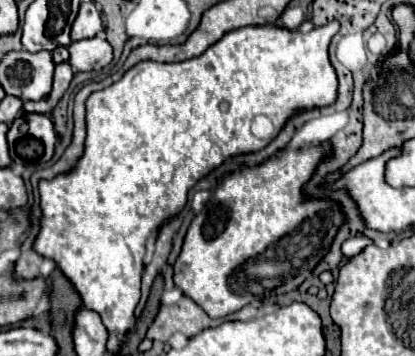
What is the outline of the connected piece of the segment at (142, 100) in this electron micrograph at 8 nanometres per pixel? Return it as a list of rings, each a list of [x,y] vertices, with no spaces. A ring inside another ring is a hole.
[[[331,21],[331,23],[327,23],[327,25],[321,25],[321,27],[315,27],[315,29],[311,29],[311,31],[309,31],[309,33],[301,33],[301,31],[291,31],[291,29],[285,29],[285,27],[277,27],[277,25],[255,25],[255,27],[253,27],[253,25],[247,25],[247,27],[241,27],[241,29],[235,29],[235,31],[229,31],[229,33],[225,33],[225,37],[223,37],[223,39],[221,39],[221,41],[217,41],[217,43],[215,43],[215,45],[211,45],[211,47],[209,47],[209,49],[207,49],[207,51],[205,51],[205,53],[201,53],[201,55],[199,55],[199,57],[193,57],[193,59],[189,59],[189,61],[181,61],[181,63],[155,63],[155,61],[141,61],[141,63],[137,63],[137,65],[135,65],[135,67],[133,67],[133,69],[129,69],[129,71],[127,71],[127,73],[125,73],[125,75],[123,75],[123,77],[121,77],[121,79],[119,79],[119,81],[117,81],[117,83],[113,83],[113,85],[109,85],[109,87],[107,87],[107,89],[103,89],[103,91],[95,91],[95,93],[93,93],[93,95],[91,95],[91,97],[89,97],[89,101],[87,101],[87,141],[85,141],[85,155],[83,155],[83,157],[81,157],[81,159],[79,159],[79,163],[77,163],[77,165],[75,165],[75,169],[73,169],[73,171],[71,171],[71,173],[65,173],[65,175],[57,175],[57,177],[55,177],[55,179],[53,179],[53,181],[41,181],[41,183],[39,183],[39,193],[41,193],[41,211],[43,211],[43,219],[41,219],[41,231],[39,231],[39,235],[37,235],[37,241],[35,241],[35,249],[37,249],[37,253],[41,253],[41,255],[43,255],[43,257],[47,257],[47,259],[53,259],[53,261],[55,261],[55,263],[57,263],[57,265],[59,265],[59,269],[61,269],[61,271],[63,271],[63,273],[65,273],[65,275],[67,275],[67,277],[69,277],[69,279],[71,279],[71,281],[73,281],[73,285],[75,285],[75,289],[77,289],[77,293],[81,293],[81,299],[83,299],[83,301],[85,301],[85,307],[87,307],[87,309],[91,309],[91,311],[97,311],[97,313],[99,313],[99,315],[101,315],[101,319],[103,319],[103,323],[105,323],[105,327],[107,327],[107,329],[109,329],[109,331],[113,331],[113,333],[117,333],[117,335],[121,335],[121,337],[123,337],[123,339],[125,339],[125,337],[127,337],[127,333],[129,333],[129,331],[131,331],[131,327],[133,327],[133,325],[135,325],[135,307],[137,307],[137,303],[139,303],[139,299],[141,299],[141,275],[143,275],[143,255],[145,255],[145,243],[147,243],[147,239],[149,239],[149,235],[151,235],[151,233],[153,233],[153,229],[157,229],[157,227],[159,227],[159,225],[161,225],[161,223],[165,223],[165,221],[169,221],[169,219],[173,219],[173,217],[175,217],[175,215],[177,215],[177,213],[179,213],[179,211],[181,211],[181,209],[183,209],[183,205],[185,205],[185,203],[187,203],[187,193],[189,193],[189,189],[191,189],[191,187],[193,187],[193,185],[195,185],[195,183],[197,183],[197,181],[199,181],[199,179],[203,179],[203,177],[205,177],[205,175],[207,175],[207,173],[211,173],[211,171],[213,171],[213,169],[217,169],[217,167],[219,167],[219,165],[221,165],[221,163],[223,163],[223,161],[227,161],[227,159],[229,159],[229,157],[233,157],[233,155],[239,155],[239,153],[249,153],[249,151],[259,151],[259,149],[263,149],[263,147],[265,147],[265,145],[267,145],[267,143],[269,143],[269,141],[271,141],[271,139],[273,139],[273,137],[275,137],[275,135],[277,135],[277,133],[279,133],[279,131],[281,131],[281,129],[283,129],[283,127],[285,127],[285,123],[287,123],[287,121],[289,121],[289,117],[291,117],[291,115],[295,115],[295,113],[301,113],[301,111],[309,111],[309,109],[315,109],[315,107],[327,107],[327,105],[333,105],[333,103],[335,103],[335,99],[337,99],[337,73],[335,73],[335,69],[333,69],[333,65],[331,65],[331,61],[329,61],[329,43],[331,43],[331,39],[333,39],[333,35],[335,35],[335,33],[337,33],[337,31],[339,31],[339,23],[337,23],[337,21]],[[257,115],[267,115],[267,117],[269,117],[269,119],[271,119],[271,121],[273,121],[273,127],[275,127],[275,131],[273,131],[273,135],[271,135],[271,139],[257,139],[257,137],[255,137],[255,135],[253,135],[253,133],[251,133],[251,121],[253,121],[253,117],[257,117]]]

